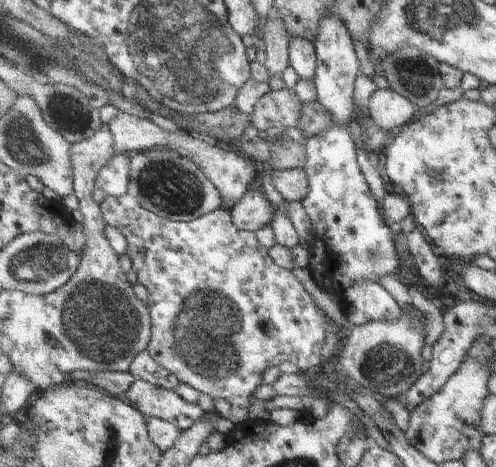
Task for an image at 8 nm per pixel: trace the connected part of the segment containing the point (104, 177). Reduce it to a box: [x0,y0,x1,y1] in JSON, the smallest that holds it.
[95,154,130,196]

